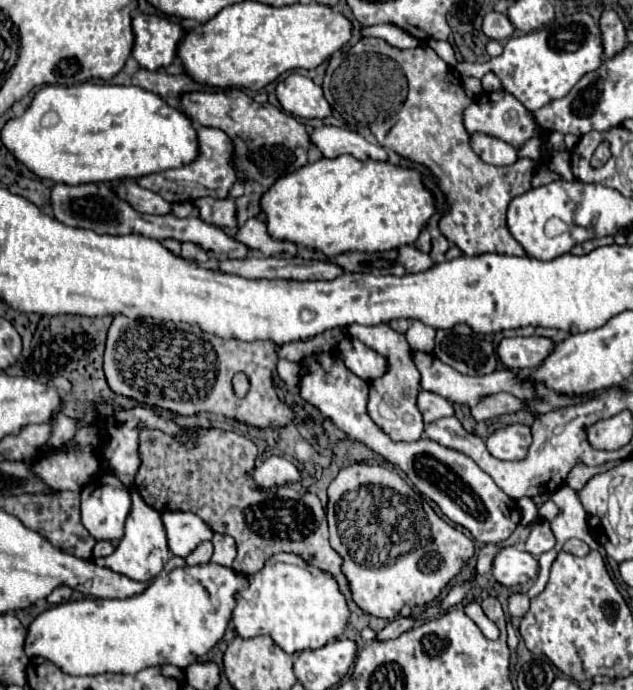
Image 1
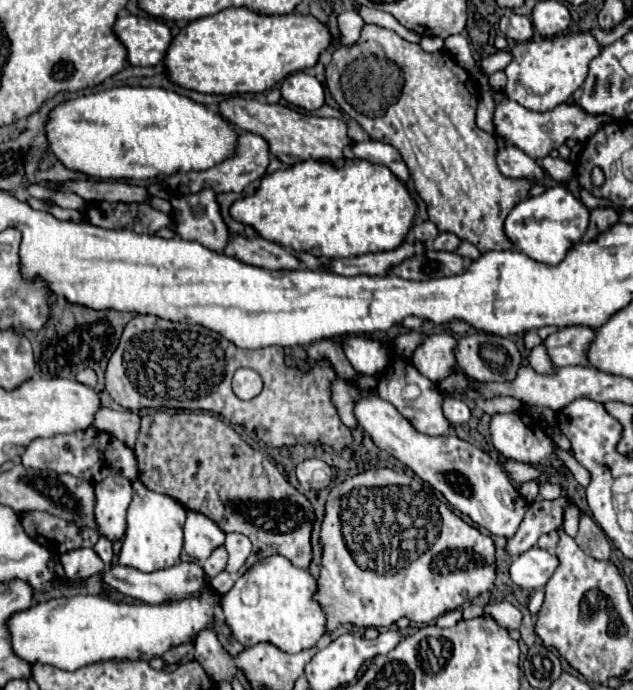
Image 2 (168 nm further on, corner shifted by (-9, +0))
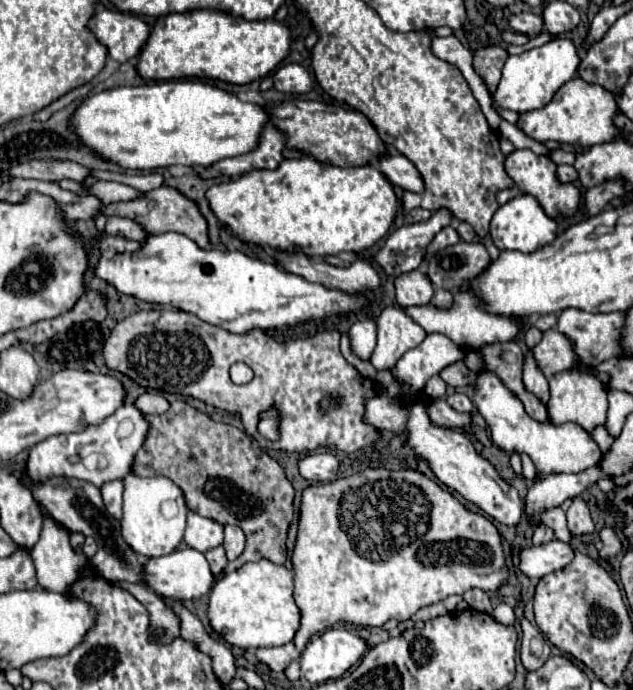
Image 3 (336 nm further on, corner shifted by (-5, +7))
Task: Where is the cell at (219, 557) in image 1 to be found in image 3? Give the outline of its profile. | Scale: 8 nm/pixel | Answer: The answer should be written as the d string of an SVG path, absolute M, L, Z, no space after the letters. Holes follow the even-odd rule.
M226 526L224 528L224 548L228 560L236 560L244 552L244 532L238 526Z

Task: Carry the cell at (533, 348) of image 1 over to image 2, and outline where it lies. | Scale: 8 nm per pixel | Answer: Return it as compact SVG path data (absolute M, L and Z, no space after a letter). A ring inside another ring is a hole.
M570 325L550 335L544 345L556 367L588 365L588 347L596 337L596 329L586 325Z

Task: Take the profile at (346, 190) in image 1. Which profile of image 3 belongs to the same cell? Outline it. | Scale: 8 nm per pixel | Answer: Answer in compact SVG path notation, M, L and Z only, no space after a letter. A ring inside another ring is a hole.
M290 158L282 160L274 170L252 170L238 180L220 182L206 192L210 208L216 218L232 228L244 242L268 246L286 252L302 250L308 256L328 256L340 252L362 252L372 248L386 236L398 212L398 198L394 186L386 176L370 166L332 166L316 162L314 158Z

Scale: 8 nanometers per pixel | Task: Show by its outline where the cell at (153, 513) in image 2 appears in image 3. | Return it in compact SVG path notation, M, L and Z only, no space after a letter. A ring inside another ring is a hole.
M128 474L124 478L124 516L122 516L122 538L126 544L144 558L166 556L178 548L186 528L188 506L182 490L168 478L140 478Z

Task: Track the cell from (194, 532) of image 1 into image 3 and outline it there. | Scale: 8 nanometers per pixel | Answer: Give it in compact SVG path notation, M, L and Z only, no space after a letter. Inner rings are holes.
M188 512L188 524L186 524L186 534L184 534L184 542L198 550L198 552L208 552L216 546L222 544L222 538L224 538L224 526L210 520L210 518L204 518L196 512Z

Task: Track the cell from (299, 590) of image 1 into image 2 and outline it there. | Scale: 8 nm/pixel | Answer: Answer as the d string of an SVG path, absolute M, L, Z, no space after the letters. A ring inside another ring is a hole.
M272 555L254 563L236 585L220 597L220 607L232 637L244 647L272 643L286 653L298 653L314 647L324 635L324 611L312 599L314 591L316 579L306 569L292 567L282 555Z

